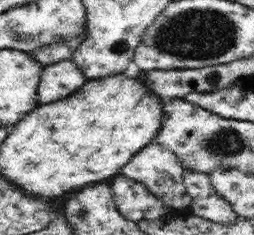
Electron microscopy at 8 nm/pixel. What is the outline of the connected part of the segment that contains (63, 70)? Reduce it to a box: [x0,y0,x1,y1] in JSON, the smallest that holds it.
[36,59,85,106]

